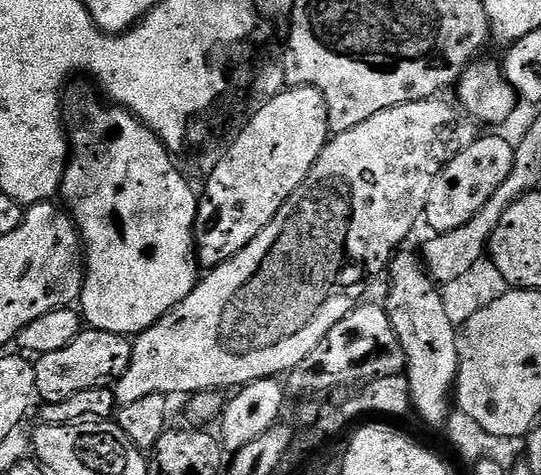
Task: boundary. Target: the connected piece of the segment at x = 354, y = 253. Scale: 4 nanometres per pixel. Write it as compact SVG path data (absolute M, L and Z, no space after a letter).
M434 96L423 102L408 102L395 108L383 108L383 112L375 112L375 116L363 120L363 124L355 124L355 128L342 134L333 134L323 152L319 152L319 160L315 160L311 172L307 172L307 180L303 180L303 184L299 184L287 204L279 208L275 220L271 220L271 224L267 224L267 228L263 228L263 232L259 232L259 236L255 236L255 240L251 240L251 244L247 244L243 252L223 264L212 267L206 273L209 275L206 278L204 275L198 281L197 287L178 306L171 308L171 312L164 314L151 328L132 339L131 364L112 387L118 407L135 404L135 400L143 400L143 396L156 394L192 396L205 391L225 392L228 386L240 388L255 380L288 375L300 362L307 360L307 352L311 352L311 348L315 348L315 344L319 344L319 340L323 340L323 336L327 336L327 332L331 332L331 328L335 328L335 324L339 324L339 320L343 320L343 316L351 313L353 307L364 299L361 297L369 286L369 278L377 278L380 274L382 277L386 273L389 263L393 261L393 255L404 247L401 245L408 240L409 233L416 228L417 222L419 226L424 219L427 196L431 196L431 184L435 184L441 167L455 153L454 147L449 147L449 137L453 134L453 121L456 120L458 111L453 111L447 103L440 102L441 100L440 97Z

